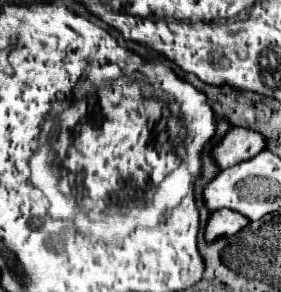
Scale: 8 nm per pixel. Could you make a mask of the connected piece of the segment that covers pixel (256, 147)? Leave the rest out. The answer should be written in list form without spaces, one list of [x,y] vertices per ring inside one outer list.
[[[232,127],[220,143],[212,149],[212,159],[220,169],[232,167],[234,163],[242,163],[246,159],[252,159],[264,149],[264,137],[258,135],[252,129],[244,127]]]

